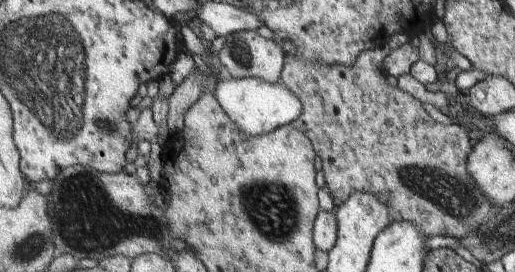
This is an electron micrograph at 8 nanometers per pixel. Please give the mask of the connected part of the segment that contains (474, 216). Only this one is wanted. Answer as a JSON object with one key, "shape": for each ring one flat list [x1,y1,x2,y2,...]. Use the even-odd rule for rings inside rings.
{"shape":[[388,45,364,51,354,65,324,65,288,54,281,81,304,105,302,115,291,124,308,135,321,158,325,188,338,207,354,191,368,191,382,199,390,209,390,222,414,221,426,237,444,235,464,237,479,225,493,221,498,209,470,179,468,162,473,135,461,123,444,125,432,119,422,101,386,83,384,61,392,53]]}

